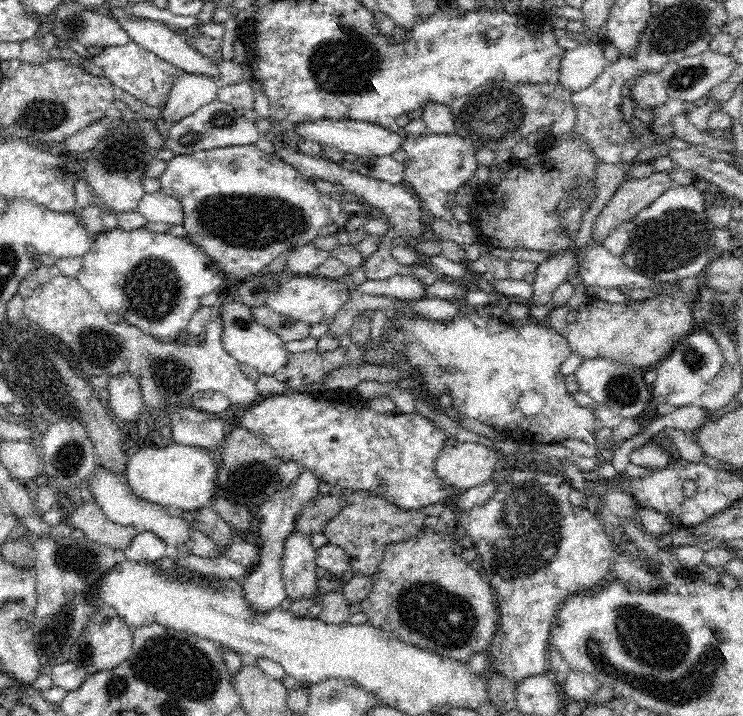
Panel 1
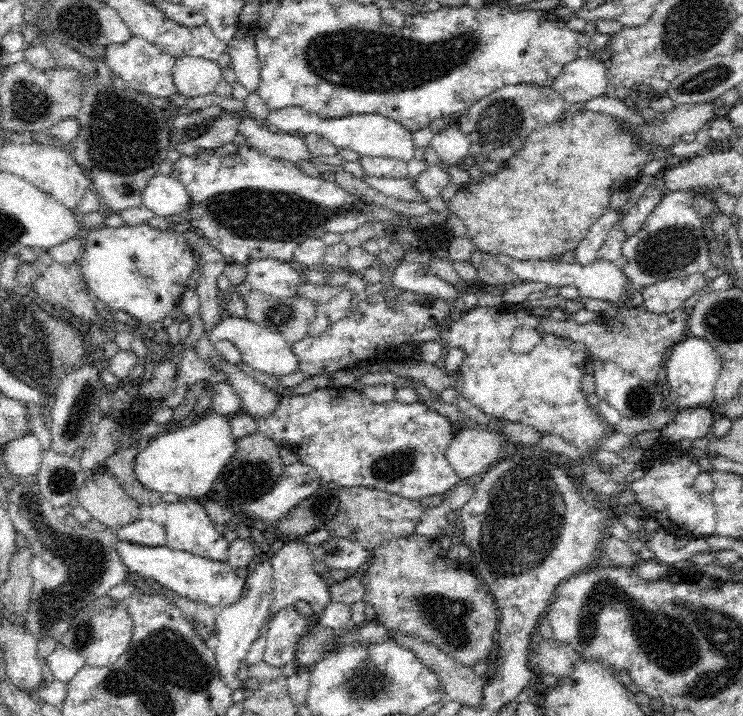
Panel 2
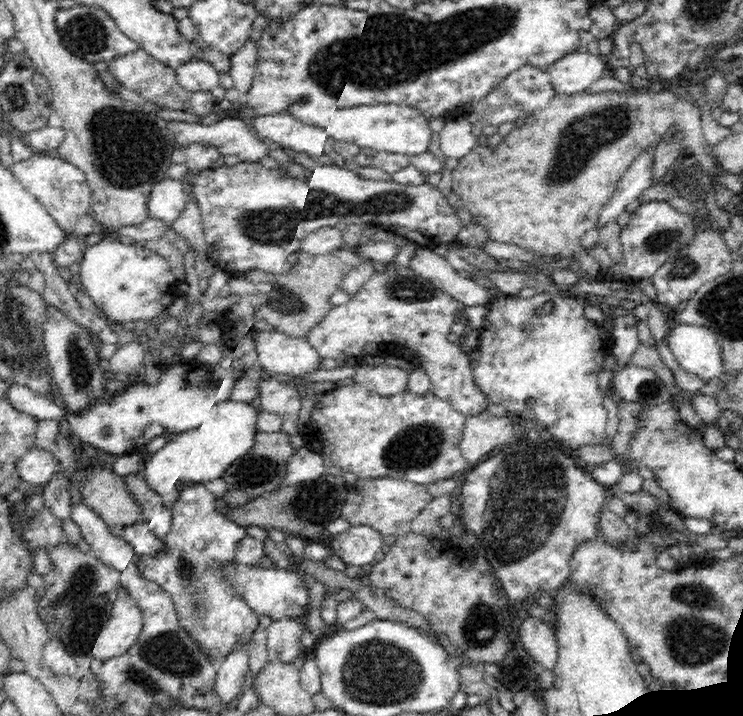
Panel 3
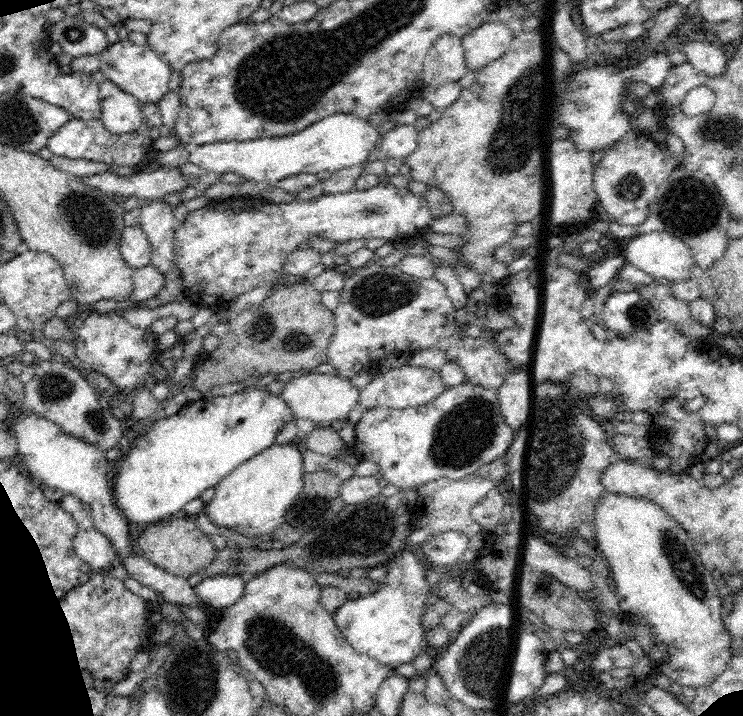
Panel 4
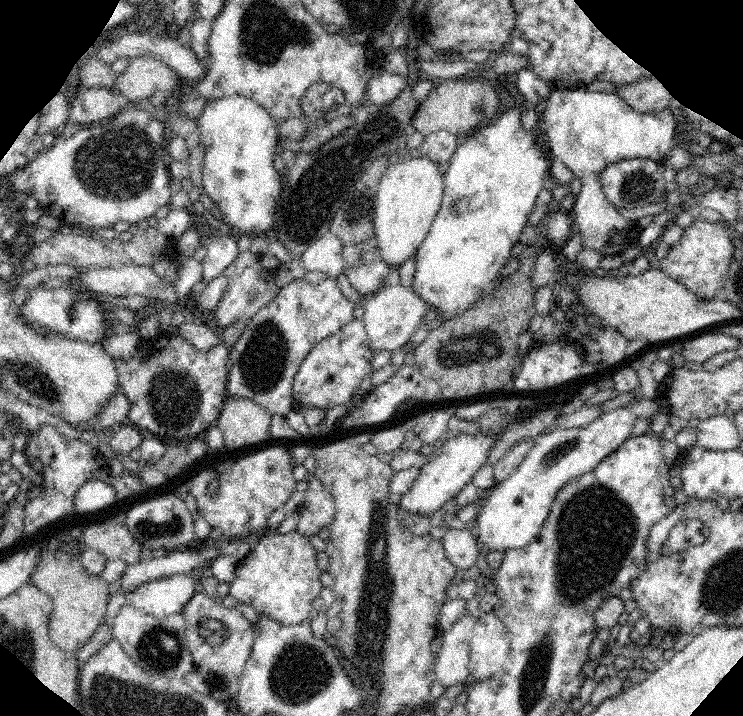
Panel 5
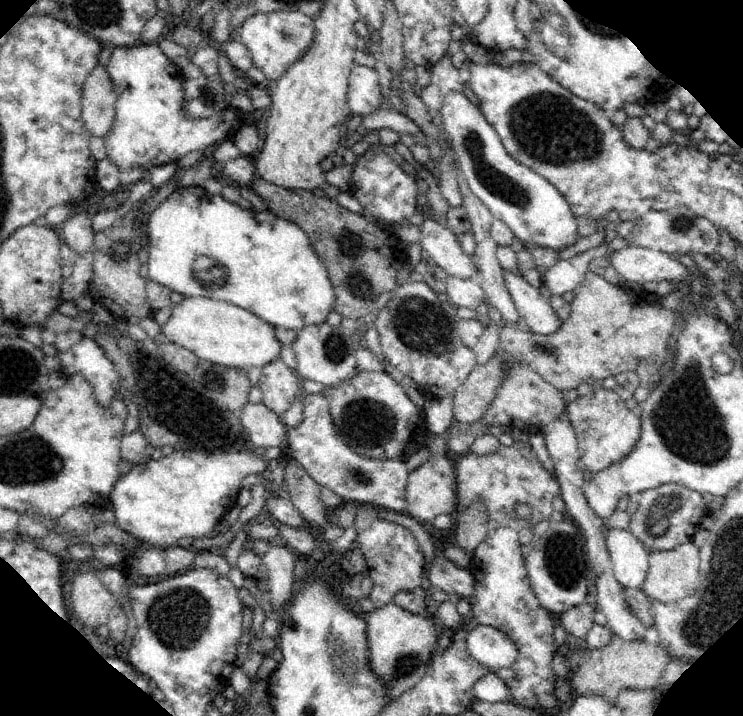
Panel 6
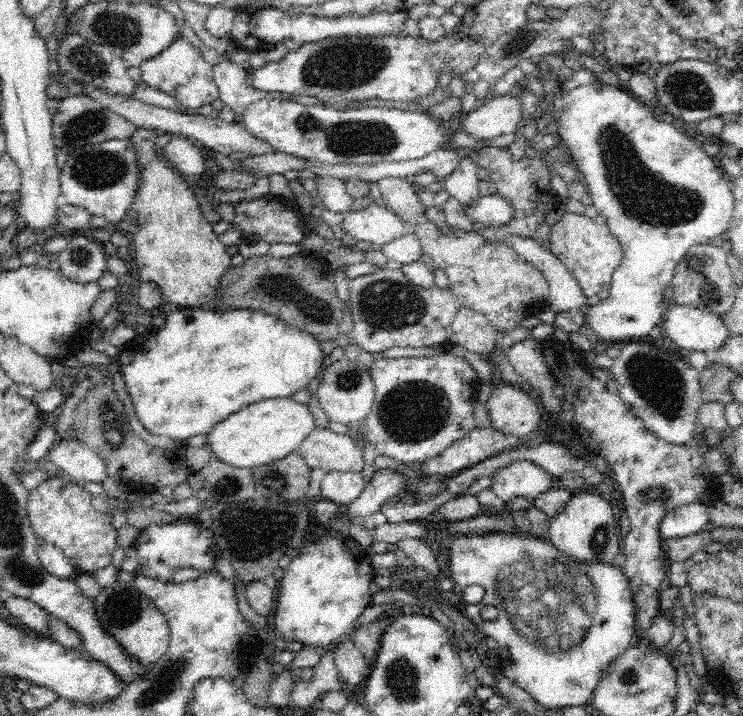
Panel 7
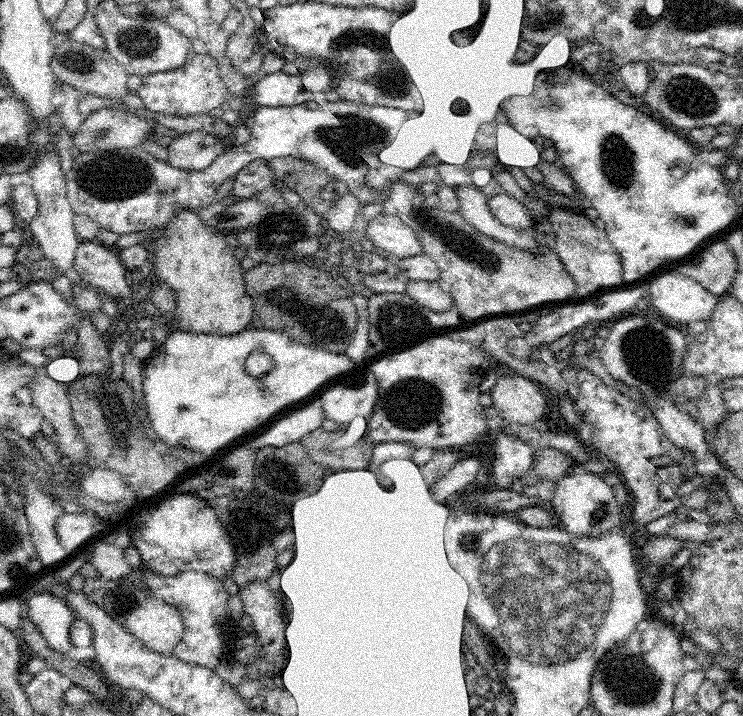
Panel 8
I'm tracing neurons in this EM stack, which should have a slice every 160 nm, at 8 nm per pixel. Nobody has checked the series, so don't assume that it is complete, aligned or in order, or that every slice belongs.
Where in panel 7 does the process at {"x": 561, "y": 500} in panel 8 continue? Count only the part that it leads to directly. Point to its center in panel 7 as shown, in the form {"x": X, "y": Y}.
{"x": 588, "y": 530}

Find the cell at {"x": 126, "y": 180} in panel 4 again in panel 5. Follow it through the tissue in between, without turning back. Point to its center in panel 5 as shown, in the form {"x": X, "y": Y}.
{"x": 695, "y": 350}

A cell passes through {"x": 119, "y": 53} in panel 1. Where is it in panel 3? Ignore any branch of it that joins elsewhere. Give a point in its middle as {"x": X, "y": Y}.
{"x": 156, "y": 81}

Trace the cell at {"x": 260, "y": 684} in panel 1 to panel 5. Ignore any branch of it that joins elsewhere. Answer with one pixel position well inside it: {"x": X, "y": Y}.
{"x": 143, "y": 76}

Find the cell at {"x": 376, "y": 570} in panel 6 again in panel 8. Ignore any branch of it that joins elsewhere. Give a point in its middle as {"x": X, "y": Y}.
{"x": 513, "y": 458}

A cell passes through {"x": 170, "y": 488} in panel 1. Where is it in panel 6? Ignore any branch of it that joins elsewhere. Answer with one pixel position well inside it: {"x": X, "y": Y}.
{"x": 228, "y": 336}

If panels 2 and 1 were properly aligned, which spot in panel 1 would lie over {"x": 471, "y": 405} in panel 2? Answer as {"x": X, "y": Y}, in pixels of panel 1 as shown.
{"x": 475, "y": 412}

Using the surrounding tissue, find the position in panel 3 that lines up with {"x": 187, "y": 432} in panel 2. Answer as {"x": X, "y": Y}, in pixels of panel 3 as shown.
{"x": 183, "y": 442}

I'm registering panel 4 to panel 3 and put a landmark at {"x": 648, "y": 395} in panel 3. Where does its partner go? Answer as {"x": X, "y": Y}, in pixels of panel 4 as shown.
{"x": 633, "y": 320}

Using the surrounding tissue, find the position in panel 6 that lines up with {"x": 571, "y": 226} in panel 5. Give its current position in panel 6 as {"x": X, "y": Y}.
{"x": 229, "y": 162}

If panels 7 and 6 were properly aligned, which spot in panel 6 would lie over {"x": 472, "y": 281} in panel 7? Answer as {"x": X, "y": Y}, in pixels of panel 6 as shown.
{"x": 498, "y": 367}

